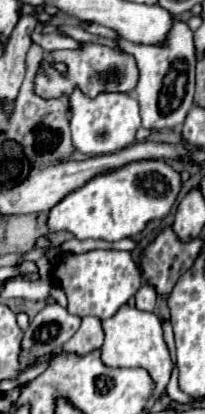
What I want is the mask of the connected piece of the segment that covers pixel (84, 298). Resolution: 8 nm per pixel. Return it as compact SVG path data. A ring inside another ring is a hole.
M91 250L85 254L61 254L53 262L53 278L61 282L67 298L69 312L75 316L97 316L101 320L113 316L139 288L141 276L129 252L117 250Z

